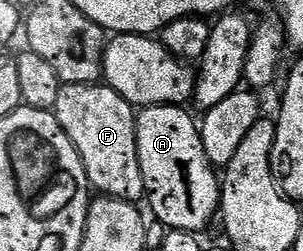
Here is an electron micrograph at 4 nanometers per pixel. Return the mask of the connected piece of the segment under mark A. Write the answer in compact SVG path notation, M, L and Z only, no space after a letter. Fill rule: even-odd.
M145 106L137 113L138 160L142 164L144 193L154 208L158 223L168 230L201 232L211 224L212 217L217 217L222 182L202 148L197 119L192 119L186 111L184 106Z

